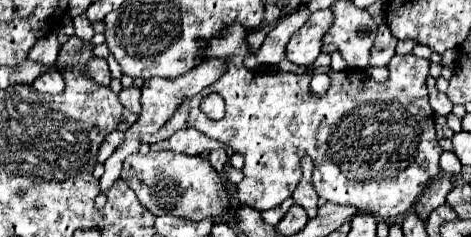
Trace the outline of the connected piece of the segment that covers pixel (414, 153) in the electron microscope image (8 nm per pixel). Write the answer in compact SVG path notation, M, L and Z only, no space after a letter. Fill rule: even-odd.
M231 24L221 36L211 38L207 42L205 58L229 58L229 68L221 76L219 82L209 86L207 90L199 92L195 98L183 102L175 116L157 132L151 136L143 136L141 142L153 144L167 140L173 136L174 132L181 128L197 128L199 132L207 134L209 138L215 138L229 146L233 152L243 154L245 158L245 178L241 184L237 184L237 196L243 204L249 204L257 210L267 210L279 206L285 198L289 198L300 181L302 176L301 158L309 154L315 164L315 190L323 200L335 202L335 204L349 204L355 206L359 212L369 212L381 220L393 218L399 214L405 214L409 208L413 208L415 200L419 194L423 194L425 186L441 176L441 166L439 166L439 156L441 156L441 146L435 140L435 116L429 106L427 98L427 86L425 80L429 76L429 60L417 58L413 54L399 56L395 54L393 58L393 68L391 76L387 82L379 84L367 76L365 70L347 70L347 72L333 72L329 70L331 78L331 88L327 90L327 96L317 98L311 94L309 82L313 76L307 74L291 74L291 72L251 72L243 66L241 60L250 56L250 52L245 52L247 42L245 42L247 30L239 24ZM217 92L225 100L225 118L219 122L209 120L201 110L199 104L201 100ZM271 130L279 130L279 136L275 136Z

